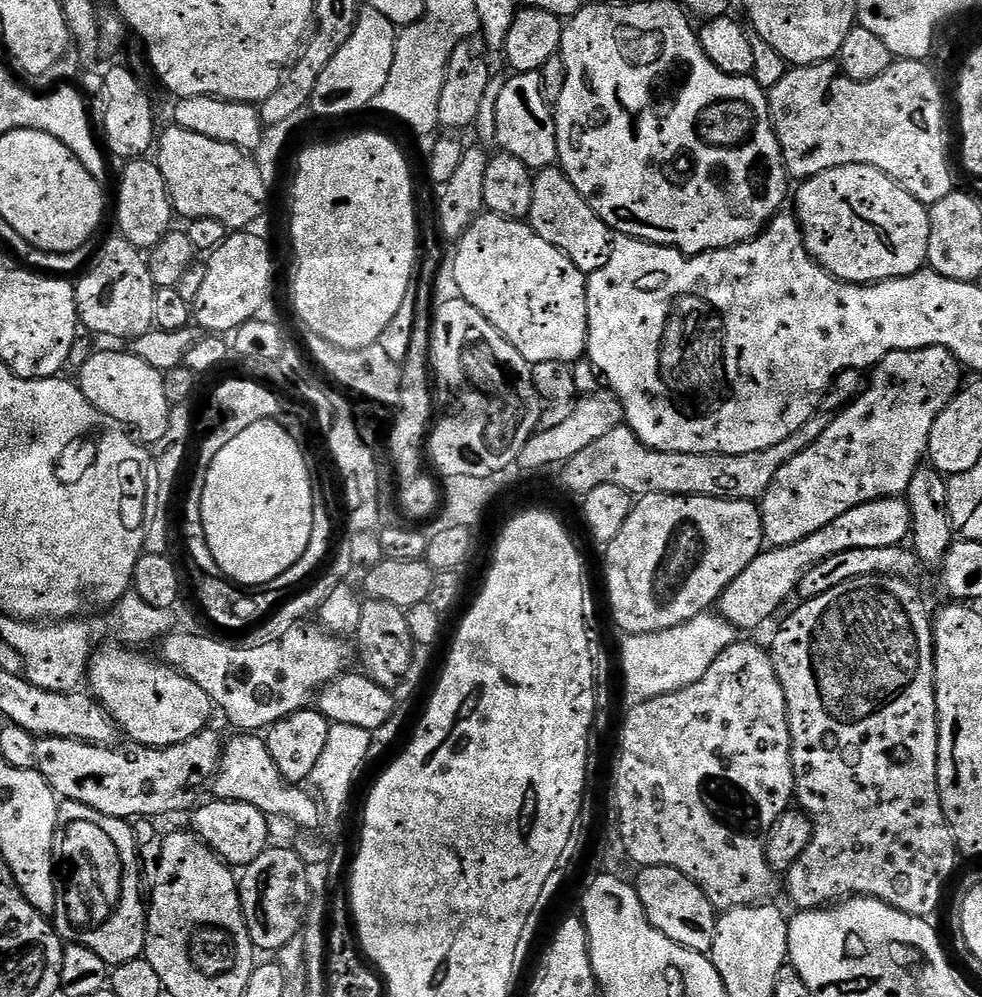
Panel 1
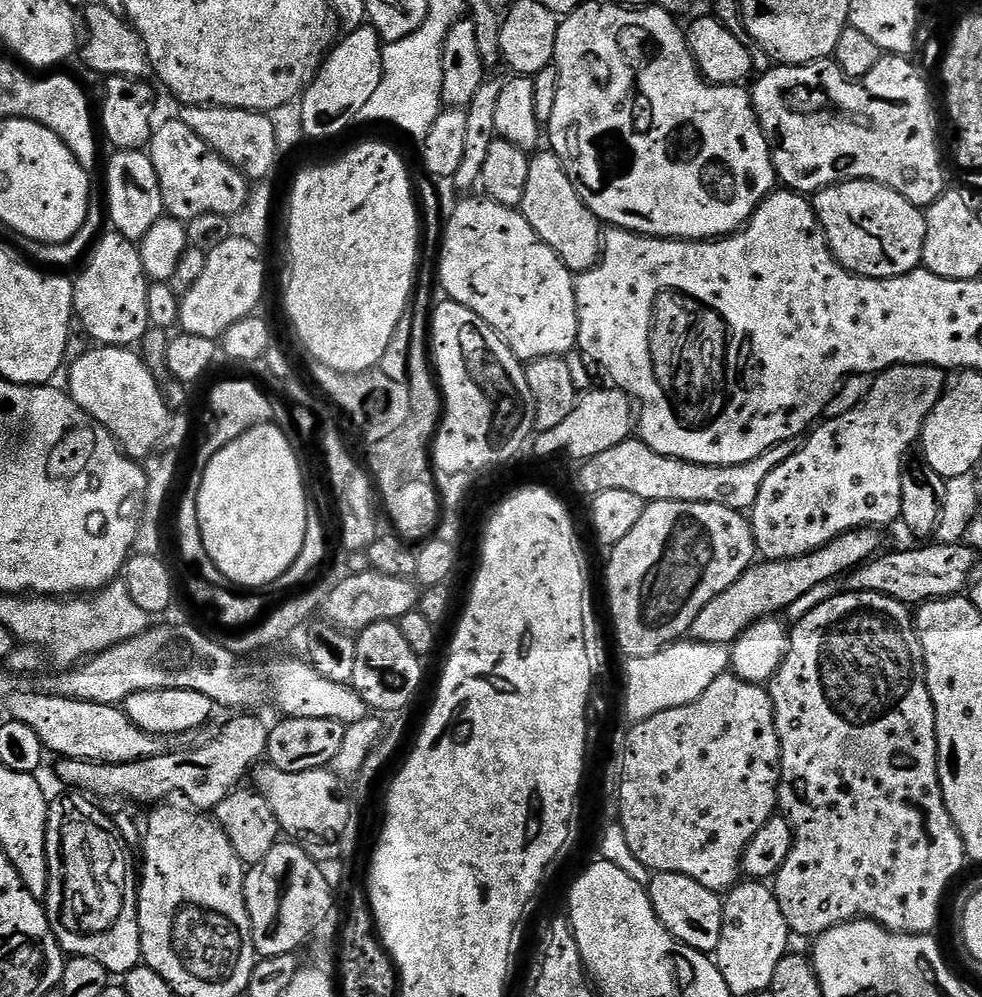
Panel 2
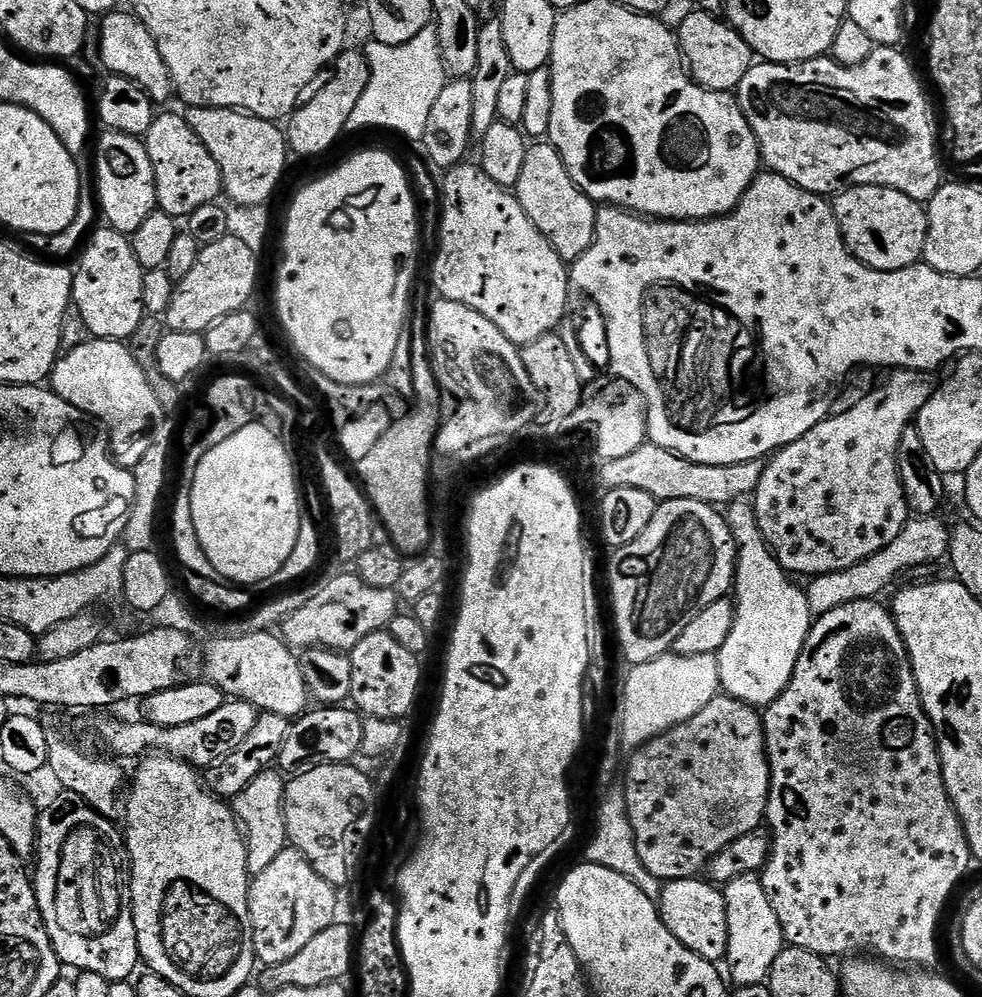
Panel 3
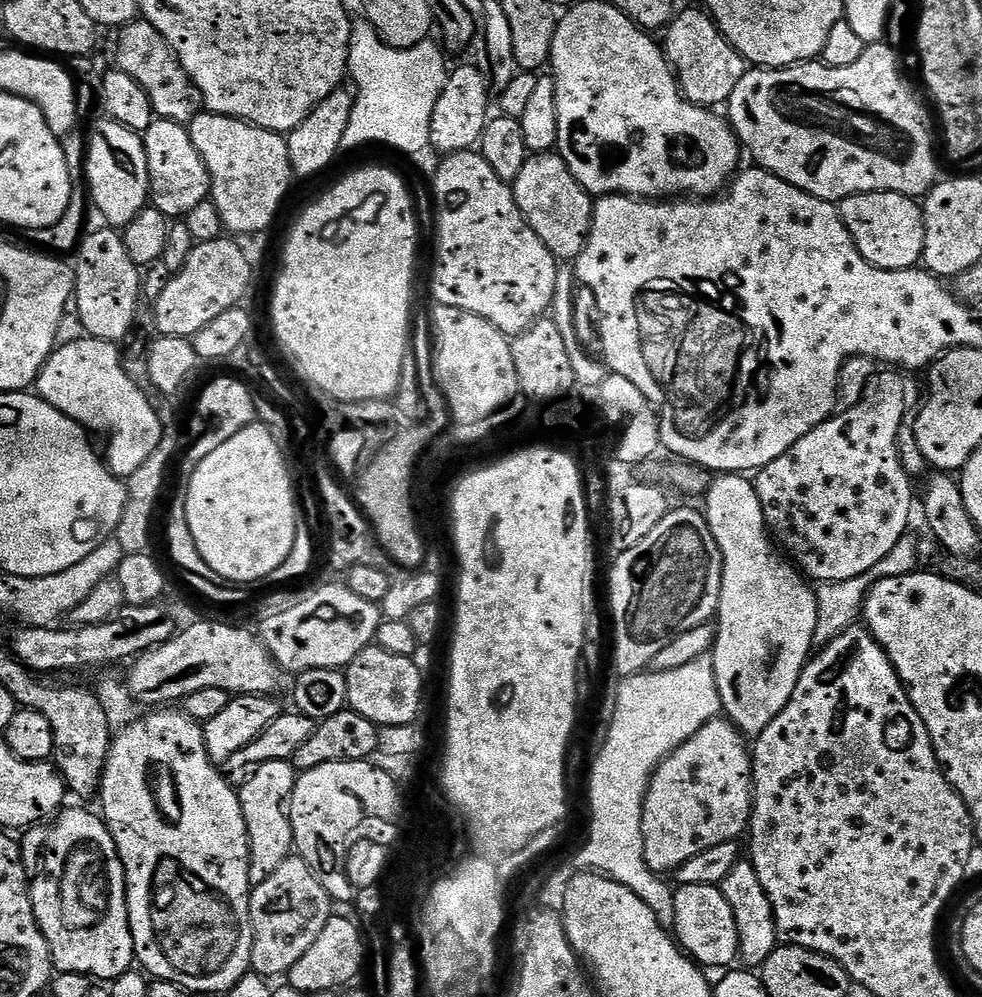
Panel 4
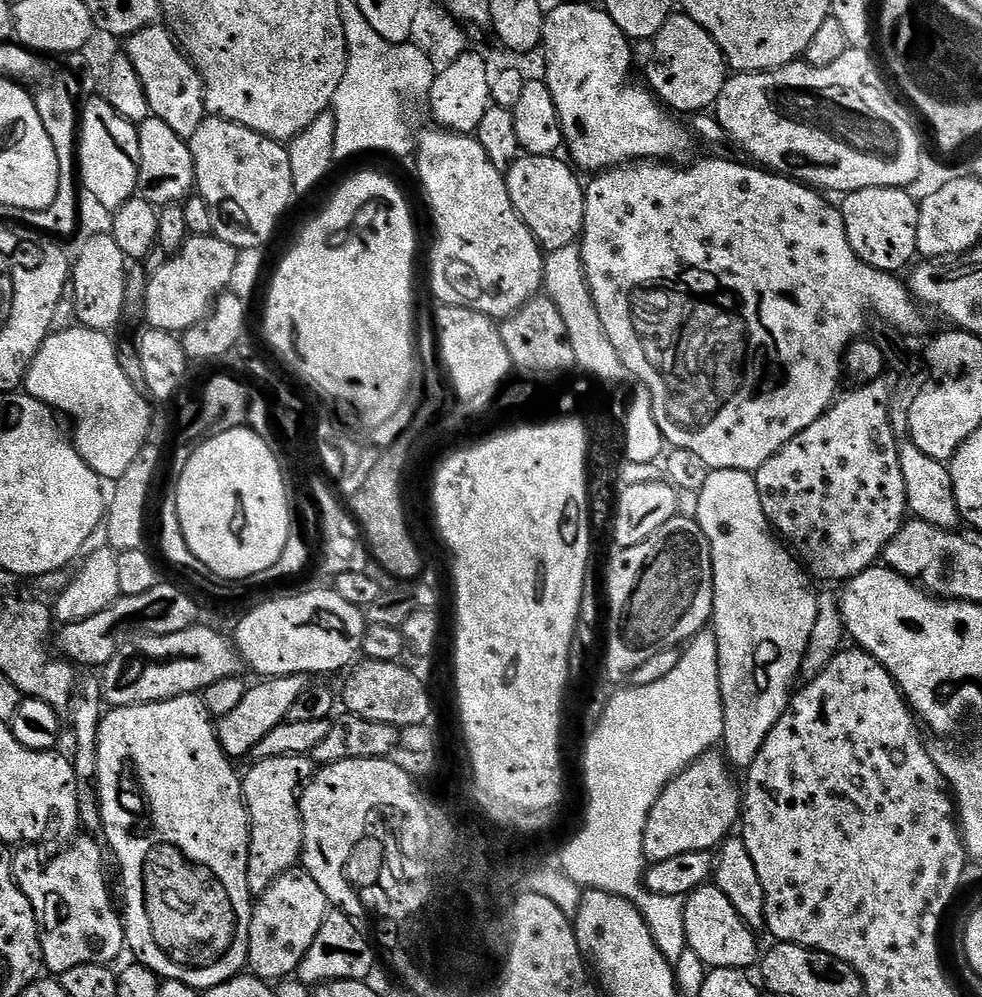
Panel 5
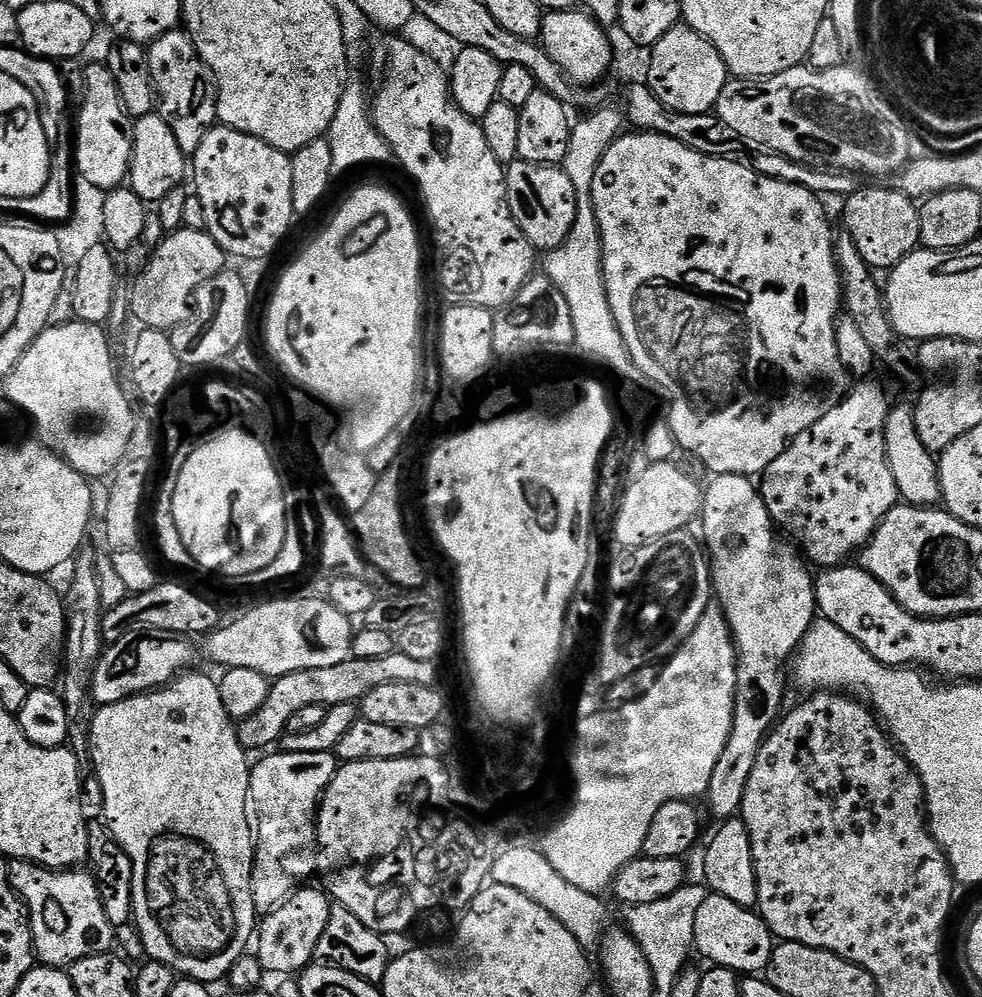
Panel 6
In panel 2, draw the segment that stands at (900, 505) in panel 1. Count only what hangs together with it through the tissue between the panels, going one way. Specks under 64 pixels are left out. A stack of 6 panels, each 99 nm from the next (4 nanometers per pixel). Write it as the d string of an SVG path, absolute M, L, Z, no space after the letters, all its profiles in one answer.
M855 528L805 556L753 563L740 575L738 582L722 590L718 598L706 602L702 614L694 618L691 639L711 644L735 644L736 639L752 624L775 617L780 611L783 613L792 602L809 593L814 586L835 581L835 576L843 577L853 568L859 568L873 559L881 551L880 535L882 532L878 528Z

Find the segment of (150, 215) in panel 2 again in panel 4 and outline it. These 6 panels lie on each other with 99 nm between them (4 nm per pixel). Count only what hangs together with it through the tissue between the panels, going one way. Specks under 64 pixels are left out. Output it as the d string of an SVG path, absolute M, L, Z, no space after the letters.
M107 118L92 124L86 151L86 188L91 203L104 215L103 223L109 228L122 230L134 220L149 203L148 163L144 138L126 126Z

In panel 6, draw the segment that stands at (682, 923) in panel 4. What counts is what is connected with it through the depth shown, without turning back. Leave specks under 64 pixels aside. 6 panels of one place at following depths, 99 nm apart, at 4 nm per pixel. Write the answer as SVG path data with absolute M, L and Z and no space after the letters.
M708 894L698 903L698 915L694 922L694 948L709 961L709 965L729 968L737 974L760 974L770 962L774 937L760 917L759 911L738 906L730 898Z

